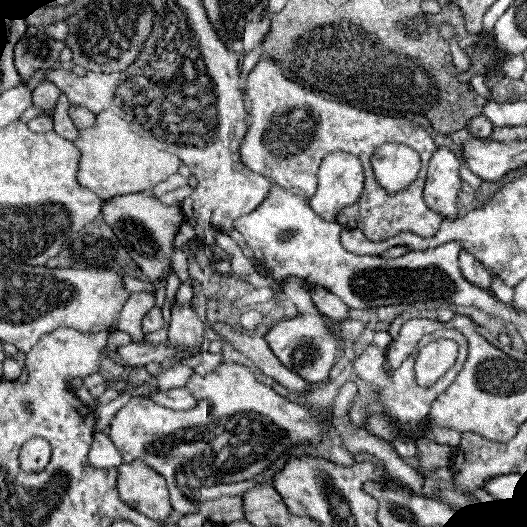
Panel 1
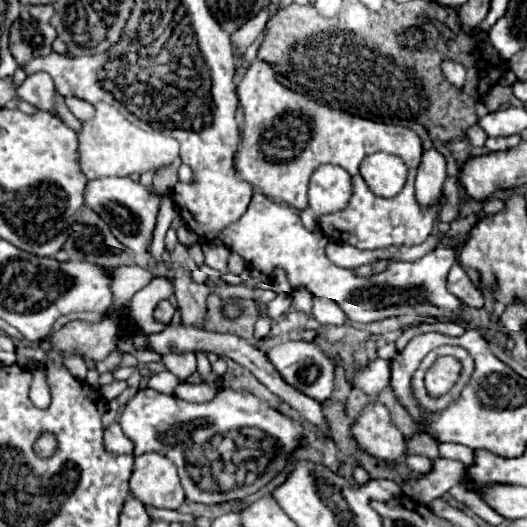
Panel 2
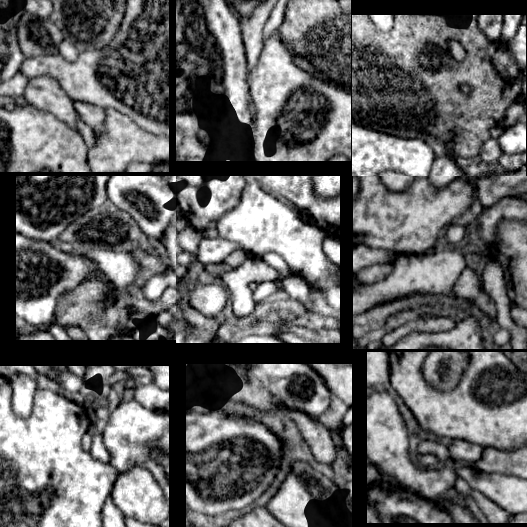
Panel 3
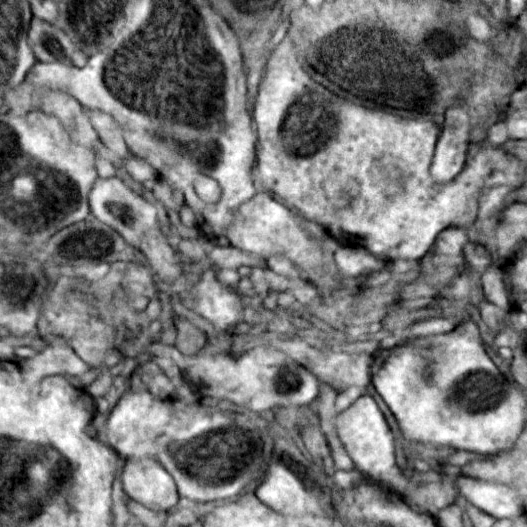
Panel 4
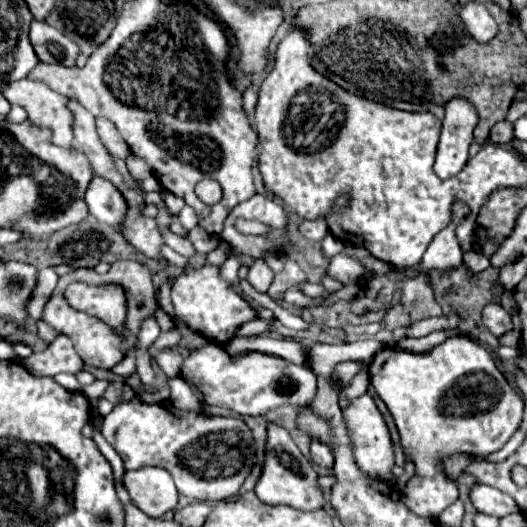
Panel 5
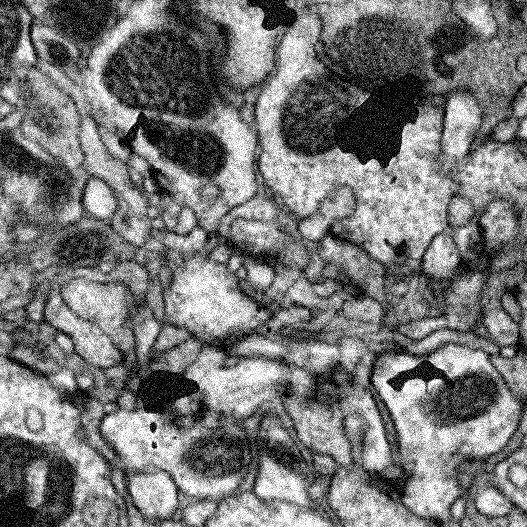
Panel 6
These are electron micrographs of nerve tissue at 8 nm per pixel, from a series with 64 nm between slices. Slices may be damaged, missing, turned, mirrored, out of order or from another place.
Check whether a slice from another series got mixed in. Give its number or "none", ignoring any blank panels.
none

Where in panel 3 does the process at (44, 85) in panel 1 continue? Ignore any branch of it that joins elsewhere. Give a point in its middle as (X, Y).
(43, 91)

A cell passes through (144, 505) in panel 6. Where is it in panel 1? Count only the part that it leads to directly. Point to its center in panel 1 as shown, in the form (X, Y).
(147, 492)

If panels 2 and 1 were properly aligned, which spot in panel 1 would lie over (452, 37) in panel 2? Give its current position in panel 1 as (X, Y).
(463, 26)

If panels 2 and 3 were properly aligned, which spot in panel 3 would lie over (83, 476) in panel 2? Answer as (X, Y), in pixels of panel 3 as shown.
(66, 488)

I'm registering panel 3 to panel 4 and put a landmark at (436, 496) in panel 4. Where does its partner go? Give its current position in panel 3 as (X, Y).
(451, 492)

